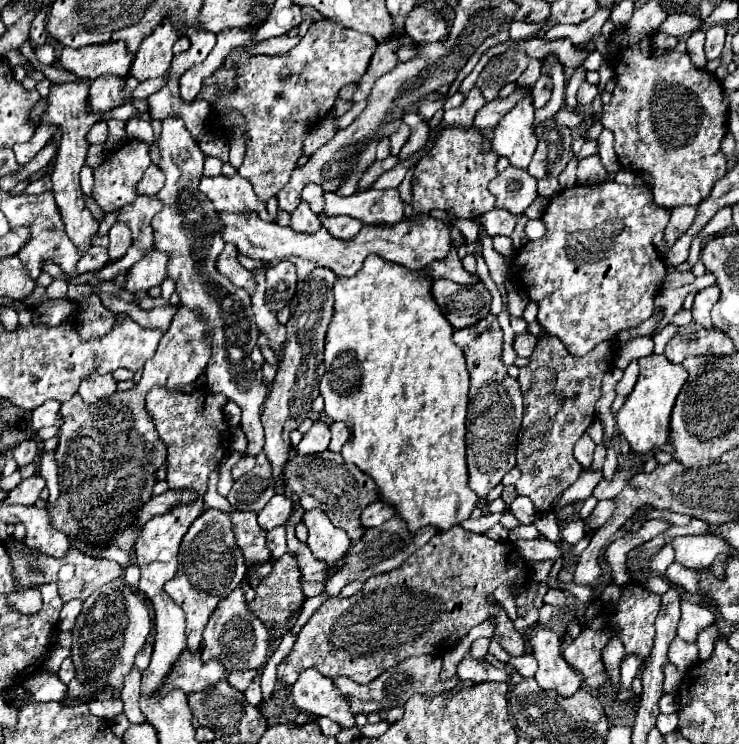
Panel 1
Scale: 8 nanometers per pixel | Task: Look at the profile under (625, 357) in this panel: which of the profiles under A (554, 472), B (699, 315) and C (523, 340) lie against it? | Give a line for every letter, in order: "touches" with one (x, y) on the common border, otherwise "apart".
A: touches (614, 356)
B: apart
C: apart

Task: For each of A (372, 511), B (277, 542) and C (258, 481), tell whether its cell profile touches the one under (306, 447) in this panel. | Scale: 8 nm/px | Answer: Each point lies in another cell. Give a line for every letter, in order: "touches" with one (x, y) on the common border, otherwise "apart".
A: apart
B: apart
C: apart

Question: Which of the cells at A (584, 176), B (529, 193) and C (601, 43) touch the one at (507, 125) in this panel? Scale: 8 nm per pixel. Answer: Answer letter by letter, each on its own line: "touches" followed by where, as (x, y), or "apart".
A: apart
B: touches (518, 167)
C: apart

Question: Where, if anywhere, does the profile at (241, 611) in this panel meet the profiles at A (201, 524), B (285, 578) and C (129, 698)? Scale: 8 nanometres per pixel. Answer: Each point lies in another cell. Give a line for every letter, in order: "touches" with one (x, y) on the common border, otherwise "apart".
A: touches (214, 611)
B: touches (254, 614)
C: apart

